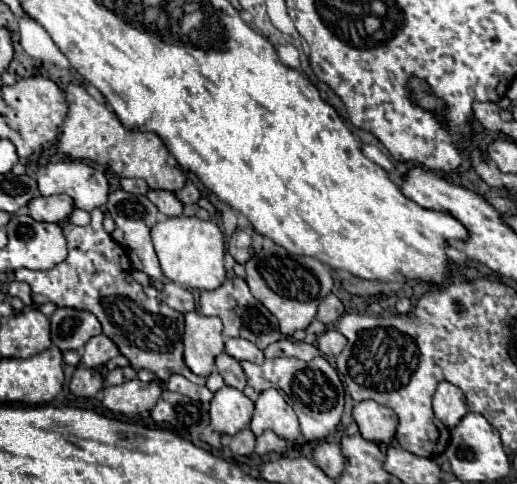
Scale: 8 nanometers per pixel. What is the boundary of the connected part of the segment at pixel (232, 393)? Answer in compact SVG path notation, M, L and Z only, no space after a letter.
M223 386L211 400L211 426L219 434L237 434L253 416L253 402L239 390Z

